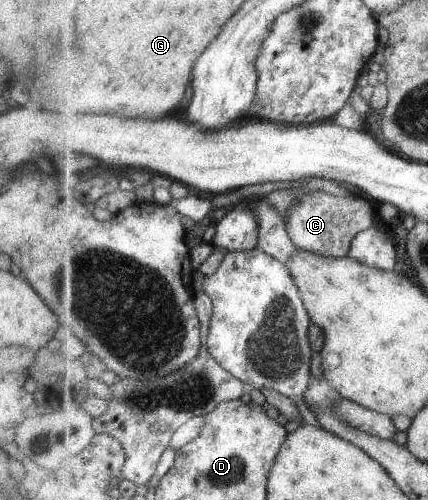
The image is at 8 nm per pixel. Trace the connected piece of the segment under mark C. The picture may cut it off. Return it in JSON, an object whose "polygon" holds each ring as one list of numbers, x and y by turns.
{"polygon":[[314,191,312,195,302,197,288,213,286,229,297,247,312,251,324,257,346,257,354,238,361,231,374,225,374,209,366,199,348,194,346,197]]}

